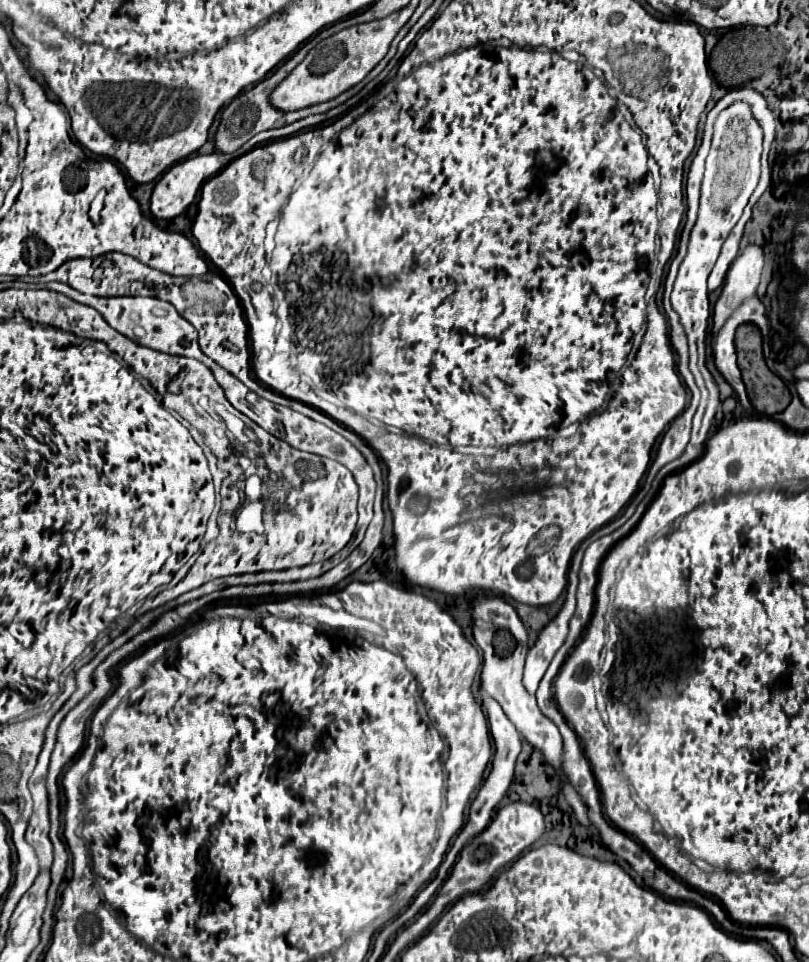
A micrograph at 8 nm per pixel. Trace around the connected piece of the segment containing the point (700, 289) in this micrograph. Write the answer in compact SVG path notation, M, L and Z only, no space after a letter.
M733 101L727 109L723 109L713 125L713 141L711 151L705 163L705 177L701 185L701 205L699 205L699 217L691 231L689 249L687 255L679 267L675 287L671 293L671 305L679 313L681 323L689 337L689 367L701 367L701 375L705 385L711 381L709 373L705 371L705 357L701 359L697 341L703 337L709 329L709 317L711 317L711 305L709 305L709 291L707 291L707 277L719 257L719 249L733 229L733 225L739 221L753 189L759 181L759 157L761 157L761 125L757 125L757 119L753 117L751 105L745 101Z

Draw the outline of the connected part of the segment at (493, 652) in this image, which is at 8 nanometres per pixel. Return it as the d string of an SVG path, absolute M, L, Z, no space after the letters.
M479 597L473 603L473 639L479 645L479 649L483 651L483 667L481 667L481 687L495 697L495 701L503 707L505 715L509 717L509 721L515 725L515 729L519 731L519 735L537 751L543 753L547 765L553 767L555 775L561 779L561 793L565 795L565 801L571 805L577 821L589 829L591 837L601 845L601 837L597 837L597 829L593 829L593 825L589 825L589 817L587 817L587 809L585 803L581 801L581 795L573 789L573 785L569 785L569 781L565 781L565 773L559 767L561 765L561 753L565 753L563 749L563 741L561 741L561 733L557 729L557 725L553 721L549 721L549 717L545 717L537 703L535 697L527 693L527 689L521 683L523 677L523 665L525 665L525 655L527 655L527 631L521 623L521 619L517 617L517 611L503 599L499 597Z

